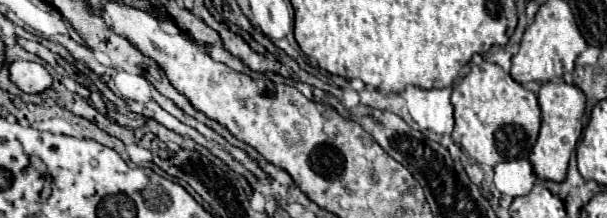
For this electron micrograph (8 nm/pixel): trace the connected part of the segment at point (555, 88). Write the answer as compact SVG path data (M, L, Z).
M558 81L558 83L544 83L538 93L538 103L542 109L542 127L540 137L530 151L530 163L534 167L534 173L540 179L550 181L564 181L566 169L572 151L576 149L576 143L584 129L584 113L586 113L586 95L580 87Z

